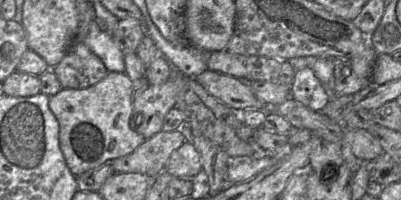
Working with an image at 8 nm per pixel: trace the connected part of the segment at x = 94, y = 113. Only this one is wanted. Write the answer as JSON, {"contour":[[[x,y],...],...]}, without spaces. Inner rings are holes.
{"contour":[[[108,72],[105,78],[88,88],[62,88],[50,97],[49,108],[59,123],[59,147],[74,176],[126,156],[146,140],[130,127],[133,115],[133,85],[126,73]]]}

